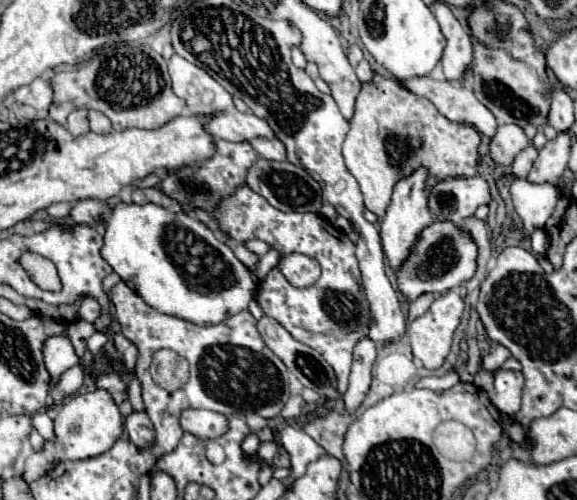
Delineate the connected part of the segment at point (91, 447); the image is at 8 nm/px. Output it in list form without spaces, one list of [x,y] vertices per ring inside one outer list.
[[[98,388],[94,392],[76,394],[68,398],[54,416],[54,432],[56,432],[54,440],[48,440],[42,452],[30,454],[24,460],[24,470],[22,470],[24,482],[32,484],[34,480],[38,480],[42,474],[46,474],[50,468],[54,468],[62,460],[84,460],[84,458],[104,454],[122,436],[122,430],[124,430],[122,414],[118,406],[114,404],[108,390]]]

